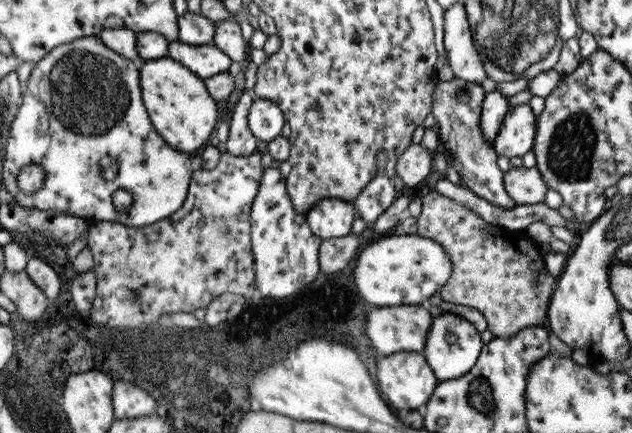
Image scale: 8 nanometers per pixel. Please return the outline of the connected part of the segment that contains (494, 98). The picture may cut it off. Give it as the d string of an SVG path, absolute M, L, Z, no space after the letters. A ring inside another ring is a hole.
M496 89L486 92L481 104L480 130L483 137L491 144L498 132L500 123L508 112L507 96L501 95Z

